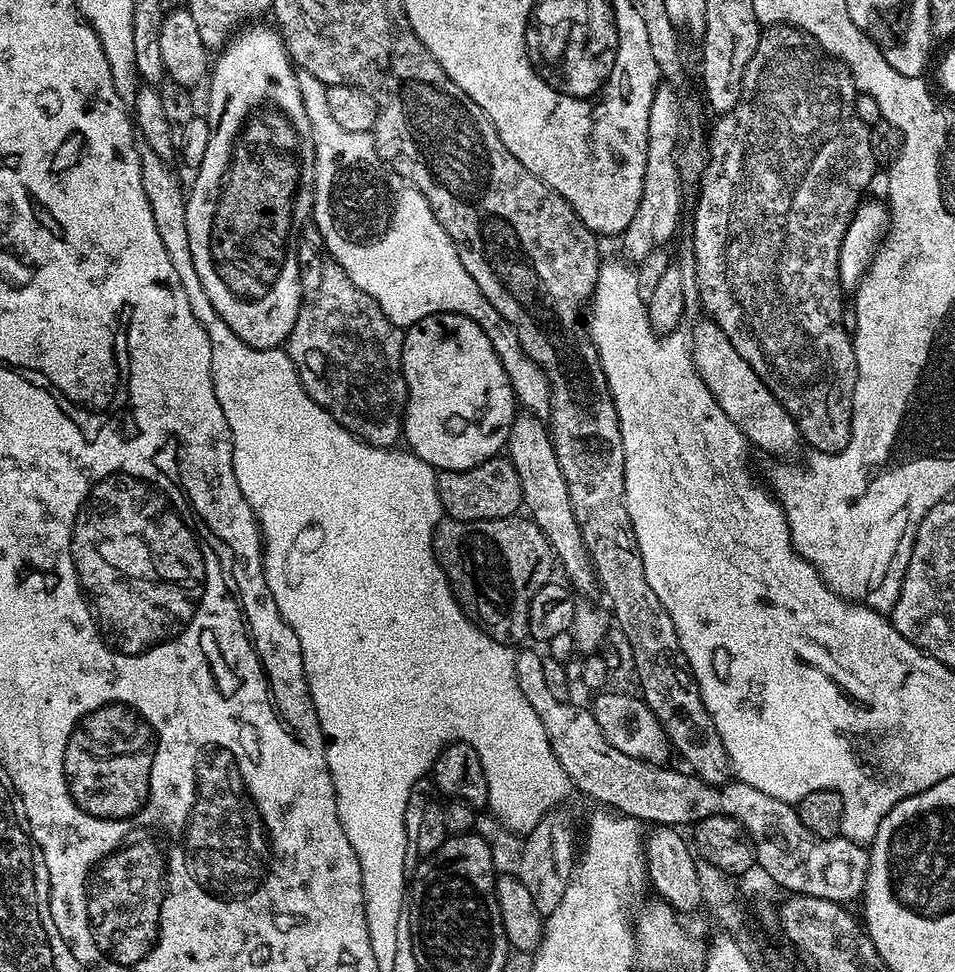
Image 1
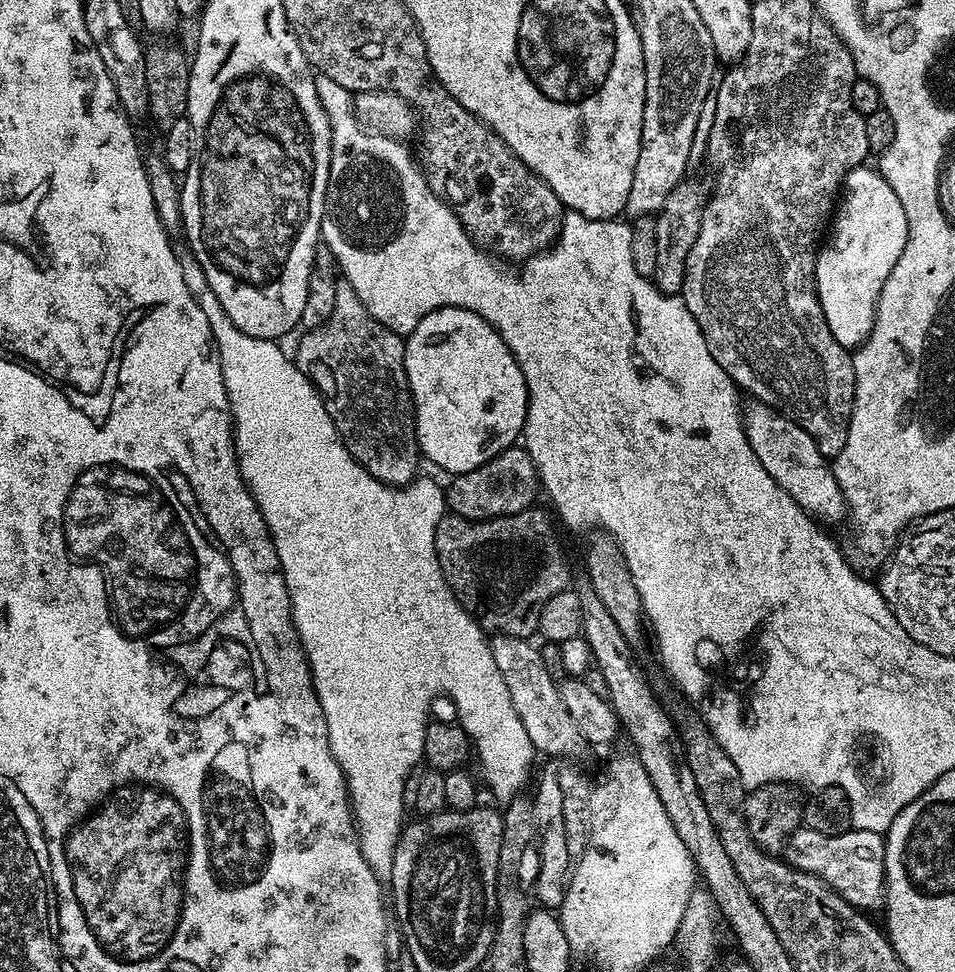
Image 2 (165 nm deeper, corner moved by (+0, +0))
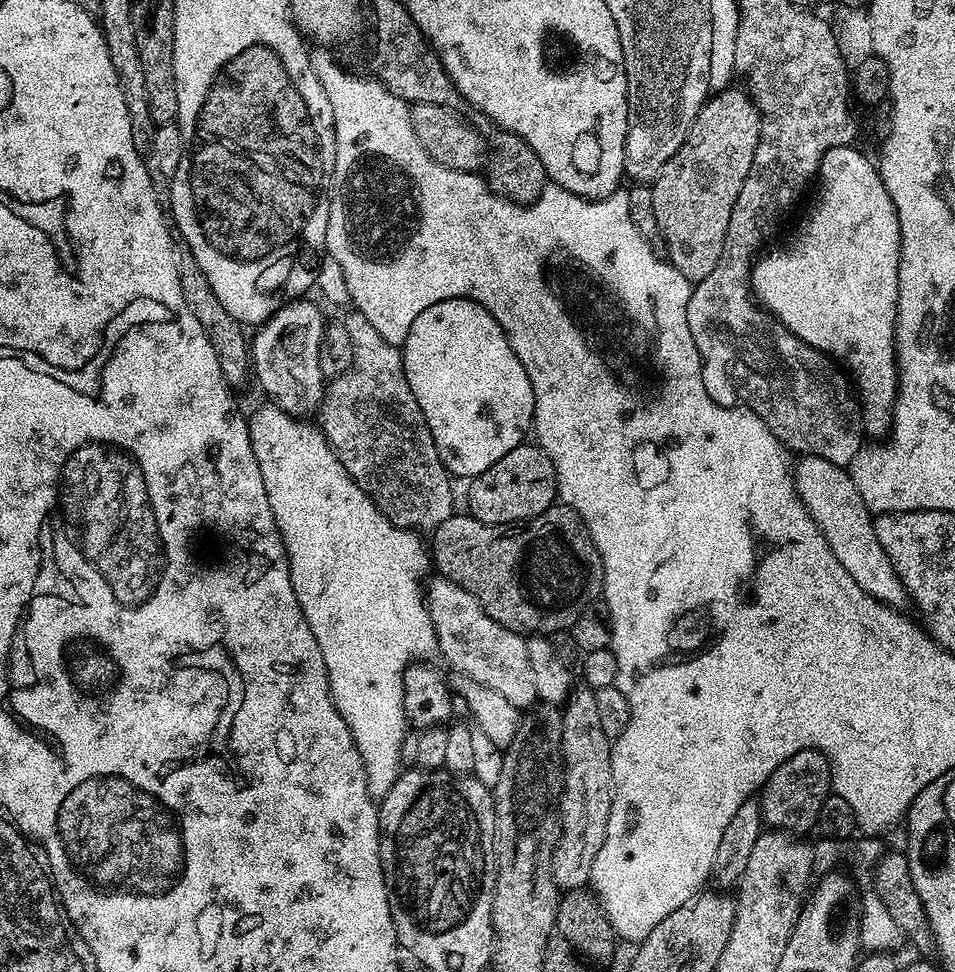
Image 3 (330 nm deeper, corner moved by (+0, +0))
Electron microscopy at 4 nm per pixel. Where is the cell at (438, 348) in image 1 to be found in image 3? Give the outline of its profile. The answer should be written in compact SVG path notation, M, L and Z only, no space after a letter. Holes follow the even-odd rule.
M443 300L426 306L402 345L406 382L418 398L418 406L430 426L430 434L438 446L444 467L453 477L475 478L490 470L498 458L510 454L525 443L533 427L532 415L536 403L534 390L518 354L510 346L502 326L476 300Z

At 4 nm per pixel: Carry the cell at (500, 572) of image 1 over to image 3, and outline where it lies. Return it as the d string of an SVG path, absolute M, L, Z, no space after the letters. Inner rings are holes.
M557 502L552 507L546 509L542 514L538 514L531 522L521 522L518 524L487 524L481 520L475 520L470 514L454 514L450 518L446 518L446 522L442 522L442 526L438 526L436 531L430 538L430 560L434 565L435 571L441 576L445 576L450 582L454 582L458 586L462 586L462 590L466 590L470 594L474 594L474 598L482 606L482 610L486 610L486 614L490 614L490 618L494 618L496 622L502 626L506 626L510 630L521 634L551 634L553 632L562 632L571 630L574 622L587 608L593 607L597 603L596 595L601 595L602 589L605 587L604 579L604 563L600 557L600 550L594 546L592 536L588 532L588 527L584 524L584 520L576 511L563 502Z

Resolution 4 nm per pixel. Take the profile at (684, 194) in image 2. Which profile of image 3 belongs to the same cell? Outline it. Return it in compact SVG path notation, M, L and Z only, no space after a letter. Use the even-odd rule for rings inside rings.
M743 87L740 88L724 88L717 96L716 93L709 95L694 118L682 146L678 146L670 162L662 166L650 184L654 194L654 218L660 227L667 259L687 280L693 282L706 278L706 274L710 274L722 258L730 214L734 210L734 202L738 202L738 194L742 194L742 186L750 174L754 154L758 150L760 112L751 95Z

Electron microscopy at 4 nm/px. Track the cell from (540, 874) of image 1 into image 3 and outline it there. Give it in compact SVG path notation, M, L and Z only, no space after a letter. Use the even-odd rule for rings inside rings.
M580 686L568 697L562 708L564 721L562 722L562 742L560 743L560 754L562 757L562 791L560 793L560 841L554 850L552 859L552 877L557 888L561 890L583 889L591 881L592 867L598 860L598 850L602 850L604 839L606 838L606 822L610 818L610 806L612 805L612 741L608 739L606 733L602 730L602 721L598 716L598 702L593 689L587 686Z

